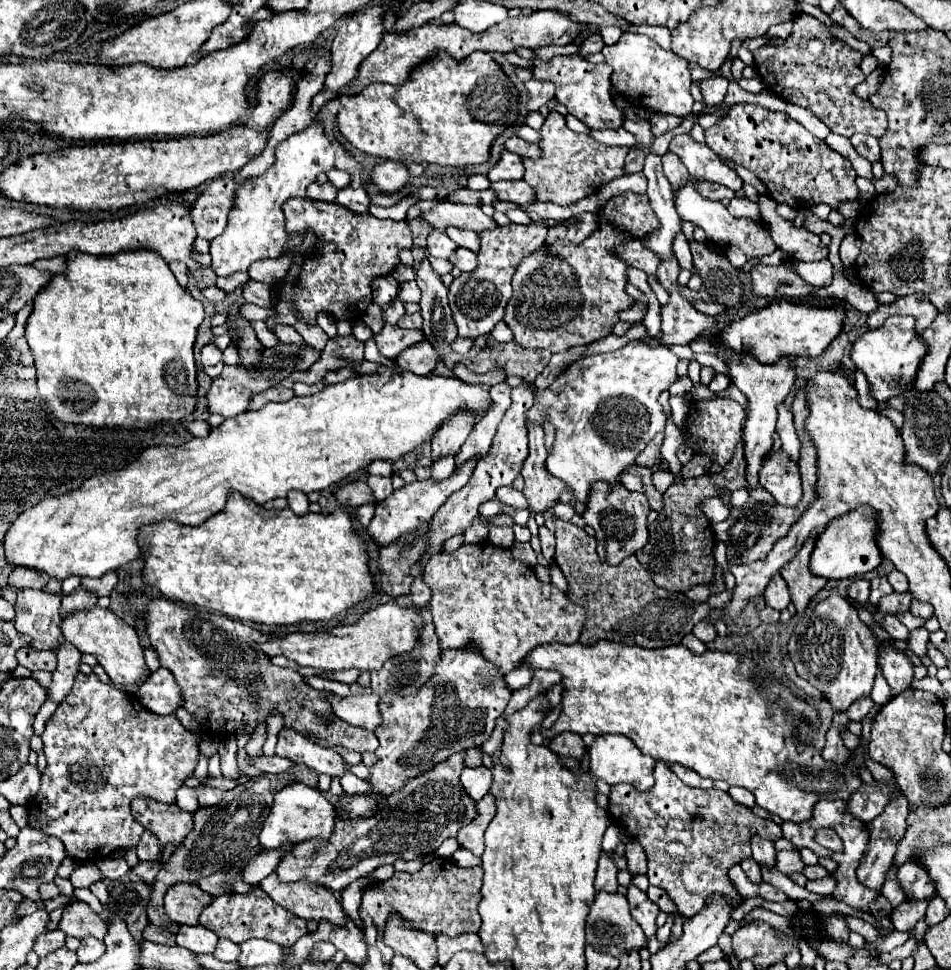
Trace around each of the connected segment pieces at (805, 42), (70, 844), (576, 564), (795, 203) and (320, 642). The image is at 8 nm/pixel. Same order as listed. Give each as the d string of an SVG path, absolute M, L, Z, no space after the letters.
M797 15L795 21L793 21L793 33L783 43L759 47L757 51L753 51L753 57L755 57L755 71L757 71L757 75L763 81L767 91L773 91L775 95L779 95L787 103L799 105L803 109L807 107L833 133L843 135L843 137L851 137L853 133L867 133L867 135L873 135L873 137L885 135L887 115L883 111L875 109L868 99L862 99L855 95L855 87L865 81L865 75L859 67L863 55L859 51L851 49L841 39L833 37L831 31L825 27L825 23L821 23L819 19L815 19L811 15Z
M93 673L77 675L69 695L47 721L41 739L47 767L43 771L41 789L29 809L29 827L61 839L67 847L67 855L83 863L95 863L117 849L135 847L143 827L139 827L129 813L131 799L135 795L149 795L163 803L175 803L175 791L193 775L199 759L199 739L191 735L175 715L155 715L147 711L133 695L127 697L117 687L101 683Z
M557 517L555 521L555 563L559 565L569 583L569 599L589 611L587 621L583 625L583 633L579 637L579 643L583 645L595 645L601 639L649 649L679 645L681 639L691 633L695 623L707 619L711 607L725 607L725 603L733 595L733 590L727 589L723 593L711 595L703 603L693 603L681 591L667 591L657 587L635 555L627 557L621 565L611 567L597 557L595 539L591 535L587 535L571 521L561 521Z
M733 105L723 119L705 129L705 143L725 159L731 159L753 171L777 203L785 203L797 211L811 205L827 203L833 209L841 201L855 201L859 189L855 185L855 169L849 159L827 147L825 141L813 137L801 123L783 111L769 111L761 105Z
M385 603L367 611L353 625L337 625L329 631L319 633L289 633L285 637L271 637L259 645L259 649L269 655L283 655L297 665L309 665L325 671L341 669L359 669L359 671L379 671L387 659L411 651L421 629L423 621L417 611L401 609L395 603Z

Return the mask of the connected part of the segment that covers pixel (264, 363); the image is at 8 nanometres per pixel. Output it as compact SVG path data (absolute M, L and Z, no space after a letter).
M305 349L305 351L297 351L297 355L283 355L283 353L279 353L279 351L265 351L263 353L263 357L261 357L261 363L257 365L257 367L251 367L251 369L245 369L245 367L241 367L241 365L233 365L233 367L229 367L229 365L225 365L225 369L223 369L223 373L219 375L219 377L215 377L213 381L211 381L211 387L209 387L209 393L207 393L207 411L209 413L219 413L219 415L223 415L225 419L227 417L235 417L235 415L239 415L239 413L243 413L245 411L245 407L249 405L249 399L255 395L255 393L263 393L263 391L267 391L269 387L275 387L275 385L279 385L285 377L289 377L289 373L291 371L283 371L281 369L281 359L295 359L297 361L297 371L307 371L317 359L319 359L319 351L315 351L315 349Z

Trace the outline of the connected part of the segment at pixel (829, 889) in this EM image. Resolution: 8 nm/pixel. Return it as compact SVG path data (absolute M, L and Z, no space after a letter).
M827 875L827 877L817 879L817 881L807 881L805 889L811 893L817 893L817 895L831 895L835 889L835 879L831 875Z

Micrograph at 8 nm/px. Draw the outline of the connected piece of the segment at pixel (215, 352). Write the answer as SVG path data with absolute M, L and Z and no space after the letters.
M205 345L201 349L201 363L203 363L203 367L217 365L219 361L221 361L221 351L215 345Z

